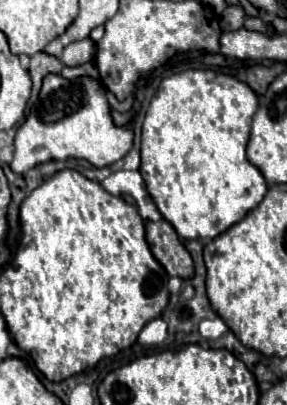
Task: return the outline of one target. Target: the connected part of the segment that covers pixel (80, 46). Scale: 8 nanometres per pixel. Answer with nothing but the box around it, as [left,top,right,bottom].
[62,37,96,67]

